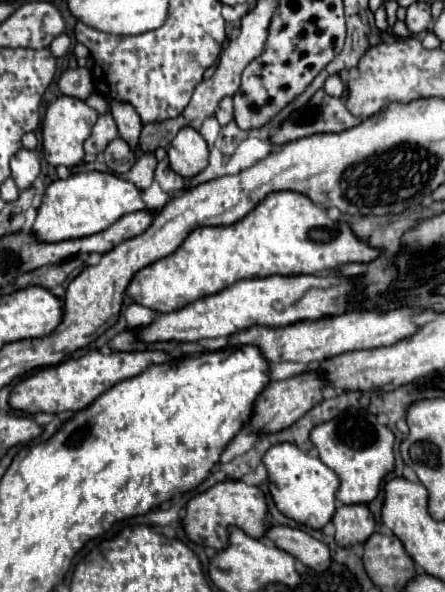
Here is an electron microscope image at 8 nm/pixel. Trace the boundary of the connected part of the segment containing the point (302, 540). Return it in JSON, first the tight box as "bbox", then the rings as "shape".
{"bbox":[266,526,330,572],"shape":[[[272,526],[266,534],[280,550],[292,554],[296,560],[306,564],[316,572],[324,572],[330,568],[330,550],[324,542],[312,538],[308,532],[300,528],[288,526]]]}

